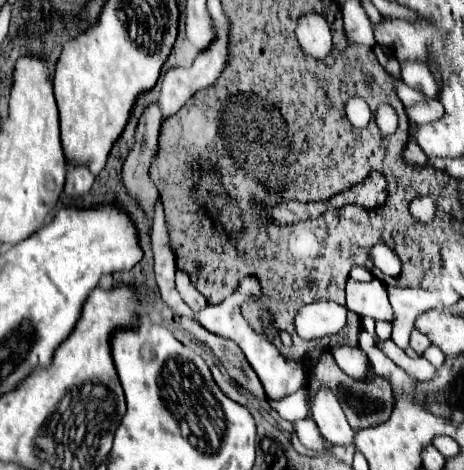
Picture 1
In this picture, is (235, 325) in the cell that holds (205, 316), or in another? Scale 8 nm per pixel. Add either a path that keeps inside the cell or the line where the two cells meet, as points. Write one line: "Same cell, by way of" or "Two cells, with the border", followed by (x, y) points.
Same cell, by way of (220, 325)

